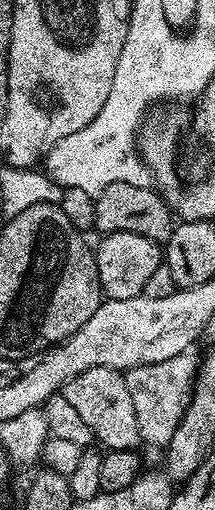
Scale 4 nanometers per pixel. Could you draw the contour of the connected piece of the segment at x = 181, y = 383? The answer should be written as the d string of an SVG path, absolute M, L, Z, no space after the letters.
M194 353L178 354L157 364L134 366L126 371L129 396L133 396L133 409L137 411L137 428L140 439L151 446L165 448L173 440L173 432L191 403L191 391L195 388L197 358Z

